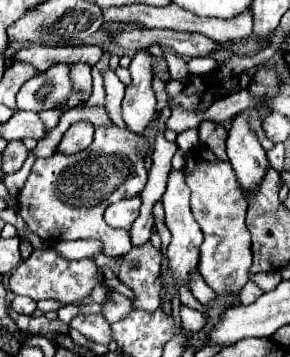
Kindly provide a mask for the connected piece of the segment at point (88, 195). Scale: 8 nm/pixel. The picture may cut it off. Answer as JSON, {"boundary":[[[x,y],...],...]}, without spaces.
{"boundary":[[[116,125],[96,127],[94,141],[84,151],[64,155],[56,151],[48,159],[36,159],[26,187],[18,193],[18,213],[32,233],[44,241],[102,241],[102,253],[108,257],[122,257],[132,249],[130,233],[126,229],[112,229],[104,223],[104,211],[110,203],[124,197],[136,197],[146,185],[144,155],[148,151],[146,137],[132,135],[128,129]]]}

